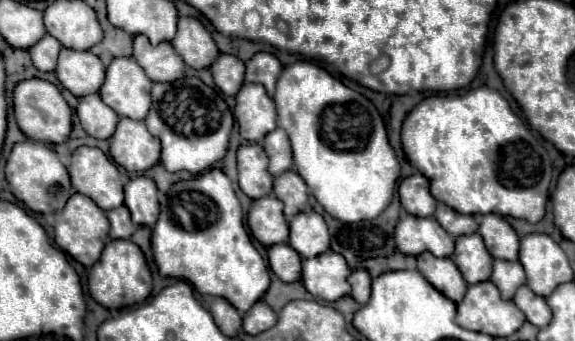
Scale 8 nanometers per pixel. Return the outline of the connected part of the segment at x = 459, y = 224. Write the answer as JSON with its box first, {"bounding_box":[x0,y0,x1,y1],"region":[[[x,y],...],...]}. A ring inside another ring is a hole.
{"bounding_box":[435,203,477,237],"region":[[[437,203],[437,209],[435,209],[435,219],[439,221],[439,225],[453,237],[459,237],[459,235],[471,235],[477,231],[477,221],[473,215],[463,215],[463,213],[457,213],[455,209],[447,207],[445,203]]]}

